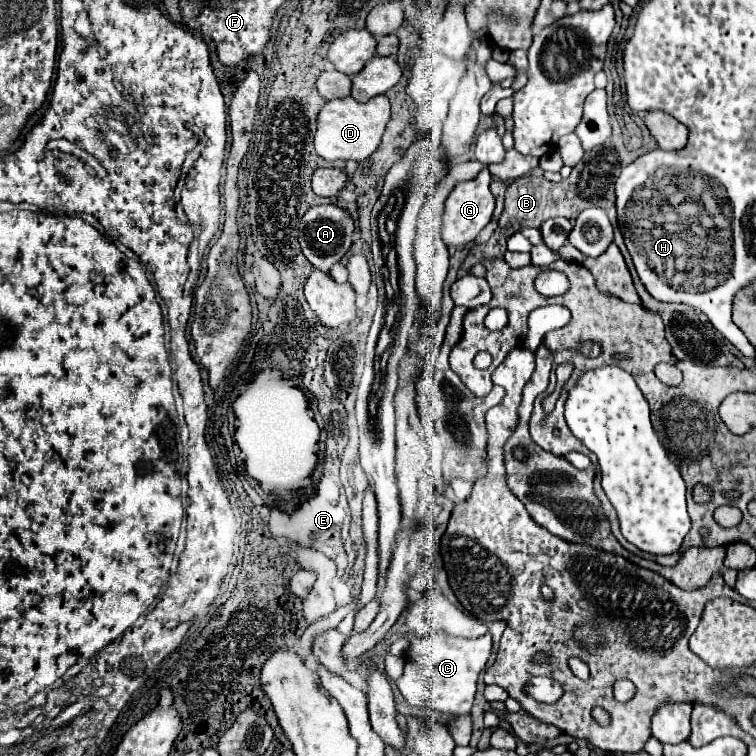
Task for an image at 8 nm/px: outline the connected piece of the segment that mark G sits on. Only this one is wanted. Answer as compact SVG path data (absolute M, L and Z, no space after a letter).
M484 168L476 178L458 182L454 186L454 190L450 192L450 196L446 198L446 208L444 208L444 216L442 216L442 222L444 222L442 224L442 240L448 246L462 246L462 244L472 242L480 234L480 230L492 220L490 216L496 208L496 200L490 192L490 182L492 182L492 176Z

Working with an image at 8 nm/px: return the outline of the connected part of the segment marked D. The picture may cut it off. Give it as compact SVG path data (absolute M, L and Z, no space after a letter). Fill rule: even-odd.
M384 94L374 96L368 102L358 102L352 96L328 100L318 114L314 148L318 156L322 156L328 162L332 160L362 162L378 148L388 120L390 120L390 100Z

